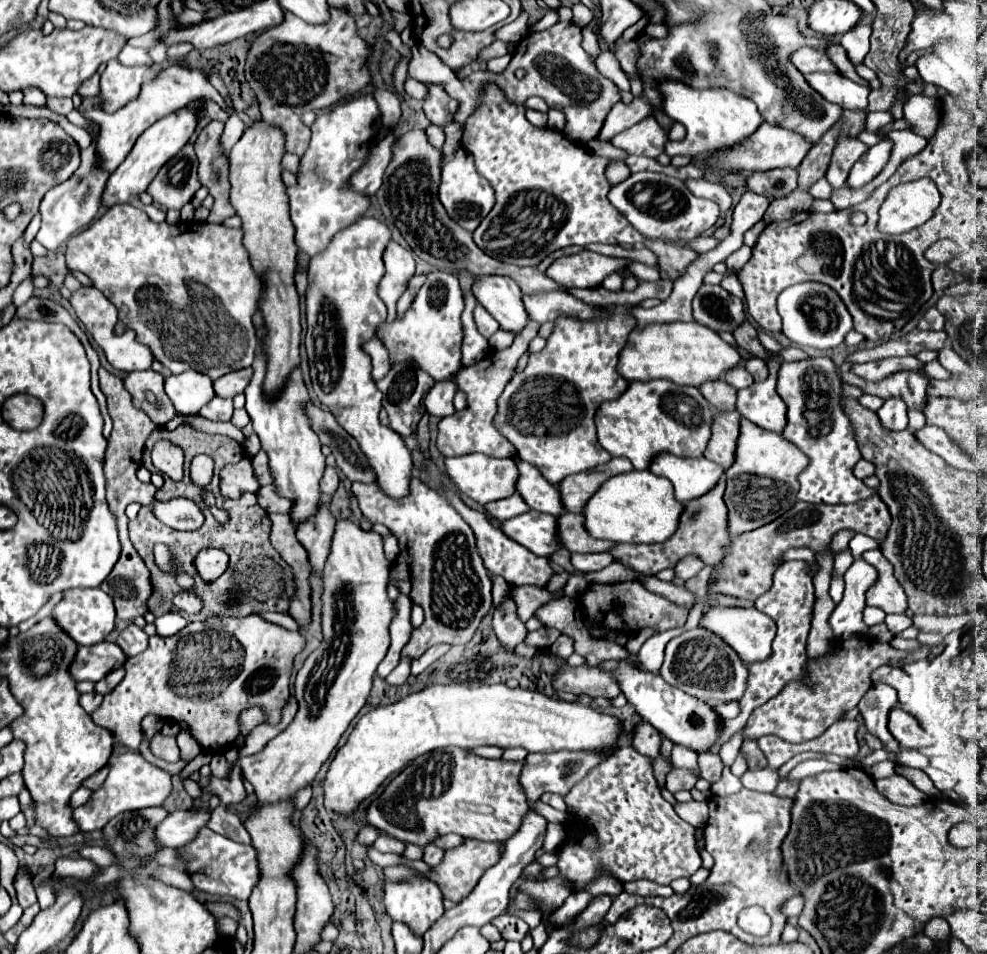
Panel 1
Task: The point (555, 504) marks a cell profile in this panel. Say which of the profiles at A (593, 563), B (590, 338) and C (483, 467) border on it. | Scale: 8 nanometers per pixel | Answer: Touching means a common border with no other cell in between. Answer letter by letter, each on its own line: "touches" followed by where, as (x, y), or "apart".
A: apart
B: touches (539, 471)
C: touches (517, 478)

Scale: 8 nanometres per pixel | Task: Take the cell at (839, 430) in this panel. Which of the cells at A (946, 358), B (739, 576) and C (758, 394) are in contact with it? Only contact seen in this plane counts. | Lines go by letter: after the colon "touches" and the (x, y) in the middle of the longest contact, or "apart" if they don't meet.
A: apart
B: touches (836, 504)
C: touches (781, 398)

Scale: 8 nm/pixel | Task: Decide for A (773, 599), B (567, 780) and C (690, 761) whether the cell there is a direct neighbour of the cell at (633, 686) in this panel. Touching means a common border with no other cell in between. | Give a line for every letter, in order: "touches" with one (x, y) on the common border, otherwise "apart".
A: touches (718, 737)
B: apart
C: touches (686, 747)

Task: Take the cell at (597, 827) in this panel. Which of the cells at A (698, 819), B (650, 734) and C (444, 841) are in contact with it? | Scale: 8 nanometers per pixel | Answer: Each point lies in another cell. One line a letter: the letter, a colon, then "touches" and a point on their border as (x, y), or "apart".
A: touches (683, 818)
B: touches (639, 752)
C: apart

